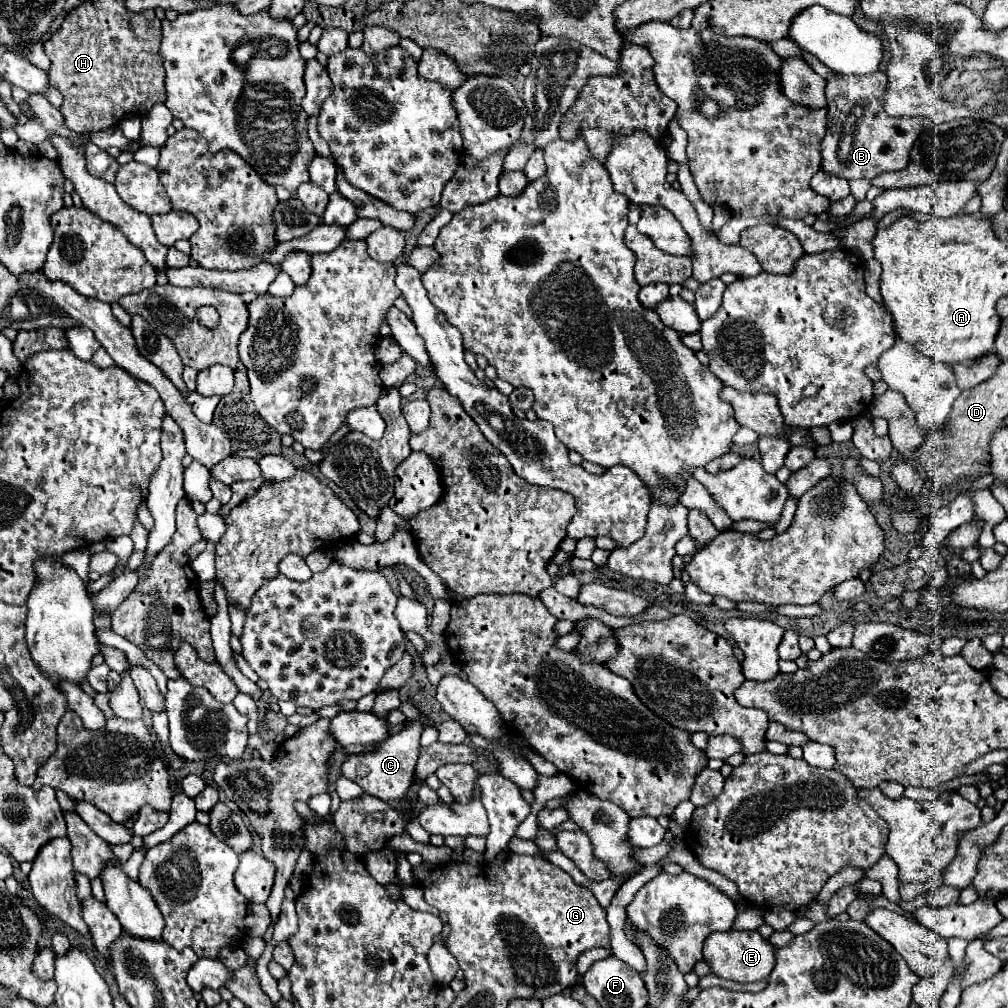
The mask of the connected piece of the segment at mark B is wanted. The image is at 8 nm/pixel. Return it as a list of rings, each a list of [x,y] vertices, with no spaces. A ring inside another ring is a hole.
[[[874,72],[870,76],[854,76],[854,74],[834,74],[828,78],[826,96],[828,96],[828,130],[822,140],[822,168],[830,174],[836,174],[846,180],[854,178],[868,178],[888,172],[888,170],[902,170],[908,164],[908,154],[922,132],[922,124],[916,118],[892,118],[882,108],[882,92],[886,88],[886,74]]]

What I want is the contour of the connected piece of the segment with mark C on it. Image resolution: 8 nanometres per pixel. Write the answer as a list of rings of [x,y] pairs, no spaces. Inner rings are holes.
[[[422,720],[410,722],[398,736],[388,738],[384,744],[380,744],[372,752],[362,752],[362,754],[350,754],[344,764],[342,764],[342,774],[350,780],[354,780],[362,790],[370,796],[378,796],[398,808],[400,812],[408,812],[410,804],[402,804],[400,798],[404,798],[404,792],[410,788],[414,770],[416,770],[416,758],[420,750],[420,734],[424,730]]]

